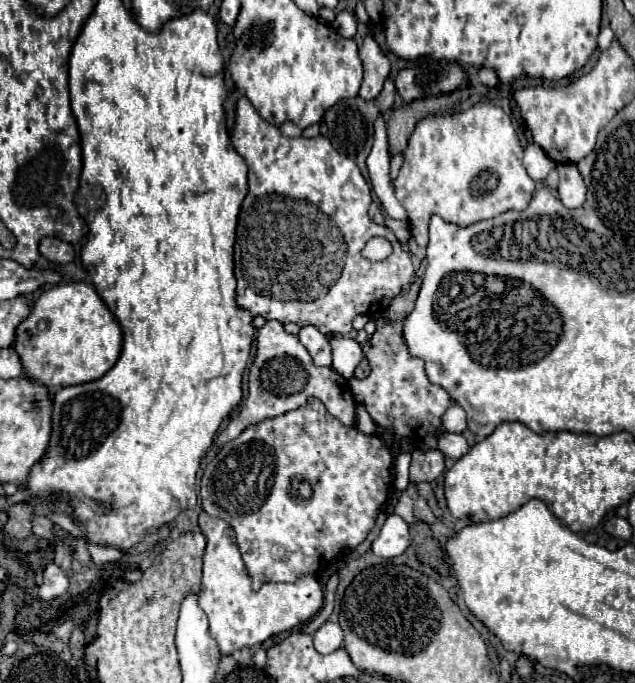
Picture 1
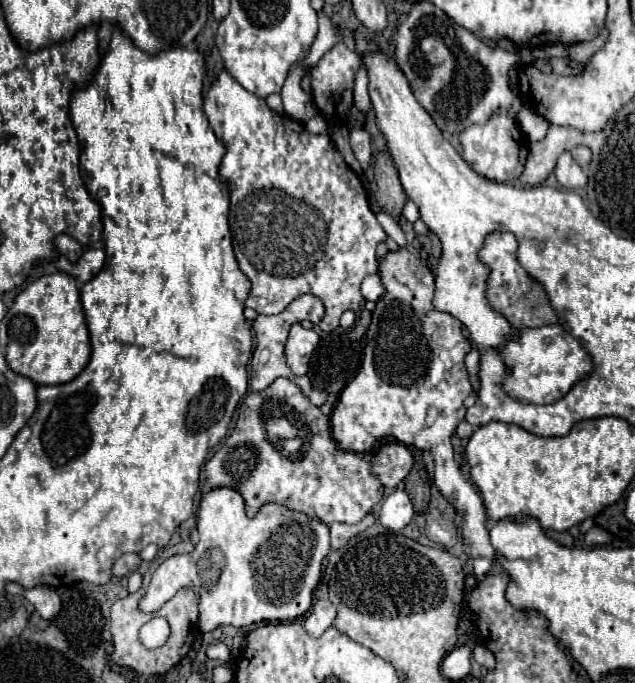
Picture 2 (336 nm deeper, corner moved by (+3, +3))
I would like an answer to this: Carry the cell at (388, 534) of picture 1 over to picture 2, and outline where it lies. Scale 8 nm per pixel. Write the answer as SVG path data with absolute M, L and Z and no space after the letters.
M395 489L393 493L389 493L383 499L379 521L387 529L397 533L413 519L413 515L415 515L415 511L413 511L413 503L411 503L407 491L405 489Z

